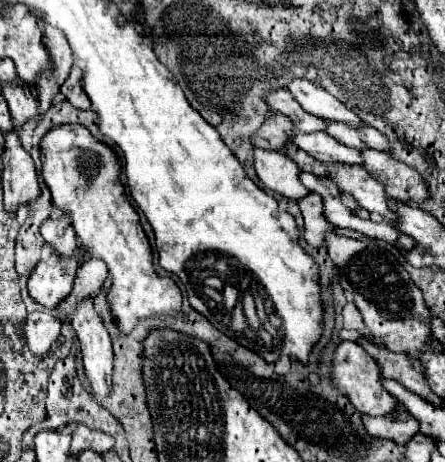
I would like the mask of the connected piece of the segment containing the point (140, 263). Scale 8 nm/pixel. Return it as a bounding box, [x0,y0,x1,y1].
[41,124,181,334]

